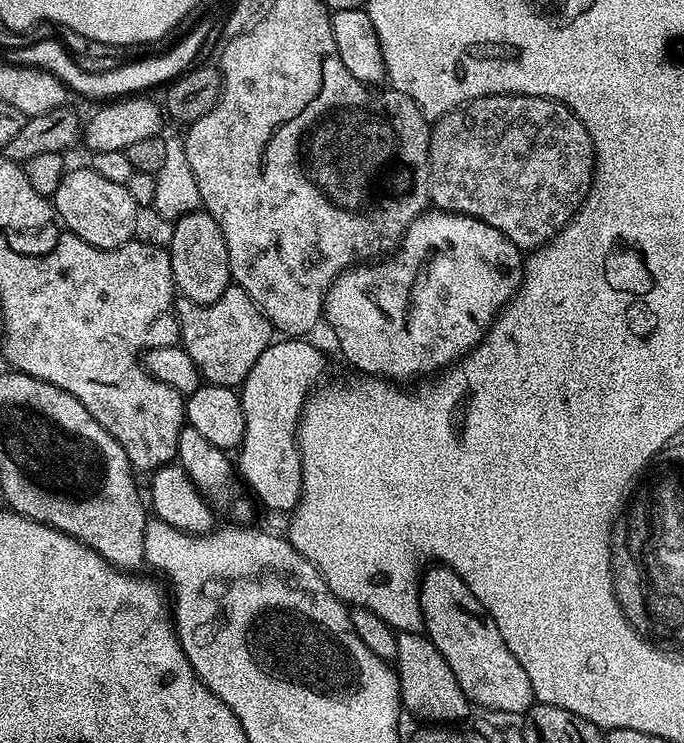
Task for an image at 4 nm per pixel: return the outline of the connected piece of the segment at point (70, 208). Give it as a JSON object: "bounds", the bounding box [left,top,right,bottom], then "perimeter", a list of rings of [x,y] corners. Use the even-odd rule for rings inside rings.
{"bounds":[50,166,138,248],"perimeter":[[[90,166],[76,168],[73,172],[72,169],[65,171],[62,182],[58,182],[58,190],[50,199],[58,220],[68,227],[65,229],[71,235],[82,238],[82,242],[90,242],[90,246],[121,248],[137,235],[138,205],[128,186],[109,182]]]}

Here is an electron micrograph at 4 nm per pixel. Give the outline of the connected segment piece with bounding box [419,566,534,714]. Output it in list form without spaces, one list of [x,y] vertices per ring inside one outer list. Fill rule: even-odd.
[[[443,566],[429,567],[419,581],[423,631],[453,670],[471,703],[496,712],[527,712],[534,703],[530,678],[526,678],[522,662],[510,654],[510,646],[502,642],[502,634],[498,634],[498,626],[494,626],[486,606],[470,594],[470,586],[458,578],[453,568]]]

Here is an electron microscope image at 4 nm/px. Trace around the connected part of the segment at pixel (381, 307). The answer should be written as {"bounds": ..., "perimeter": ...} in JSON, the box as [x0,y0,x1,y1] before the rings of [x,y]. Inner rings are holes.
{"bounds":[323,210,525,382],"perimeter":[[[429,210],[423,212],[417,220],[406,230],[402,241],[402,247],[395,253],[394,258],[385,259],[383,262],[365,262],[356,265],[355,268],[348,269],[347,272],[341,272],[336,277],[336,281],[330,286],[330,290],[324,299],[323,319],[328,320],[332,327],[332,332],[336,335],[336,340],[340,343],[340,352],[356,367],[357,373],[365,376],[375,376],[393,382],[408,382],[411,376],[424,376],[439,373],[448,367],[449,364],[455,364],[461,360],[467,352],[471,352],[477,344],[483,340],[488,333],[488,327],[496,321],[501,310],[505,308],[508,301],[516,295],[520,289],[520,283],[524,281],[524,261],[525,253],[502,230],[494,230],[486,222],[482,222],[473,216],[463,216],[457,212],[442,212],[439,210]]]}

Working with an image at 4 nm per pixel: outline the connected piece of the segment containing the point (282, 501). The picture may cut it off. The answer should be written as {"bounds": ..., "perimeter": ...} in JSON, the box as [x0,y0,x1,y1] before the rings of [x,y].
{"bounds":[234,338,324,514],"perimeter":[[[280,338],[269,344],[266,350],[262,350],[258,362],[254,362],[250,374],[246,374],[244,383],[238,388],[246,418],[246,434],[238,449],[240,457],[235,457],[234,460],[239,479],[241,481],[244,479],[252,487],[251,495],[257,501],[260,499],[266,507],[273,508],[276,512],[284,512],[284,514],[291,513],[300,501],[302,462],[300,450],[296,446],[296,428],[300,425],[304,403],[321,383],[320,375],[324,372],[324,356],[310,341],[311,339],[308,338]]]}

